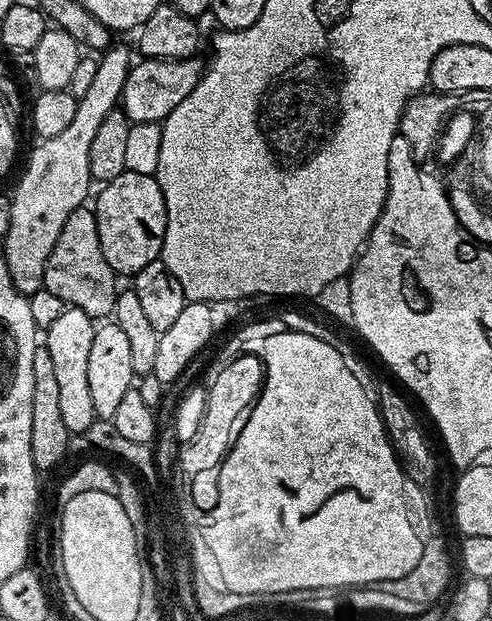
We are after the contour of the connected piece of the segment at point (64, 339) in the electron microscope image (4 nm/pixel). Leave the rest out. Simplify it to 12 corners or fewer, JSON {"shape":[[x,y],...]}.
{"shape":[[80,308],[46,330],[62,422],[84,434],[98,419],[90,395],[97,325]]}

